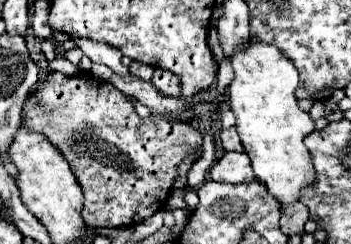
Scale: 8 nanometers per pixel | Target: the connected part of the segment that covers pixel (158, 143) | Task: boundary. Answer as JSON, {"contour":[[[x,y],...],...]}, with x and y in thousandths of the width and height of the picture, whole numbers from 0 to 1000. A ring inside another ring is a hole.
{"contour":[[[142,291],[68,414],[63,512],[91,545],[137,561],[165,627],[194,660],[239,783],[245,824],[234,889],[251,930],[365,930],[439,881],[484,799],[507,668],[575,594],[575,545],[564,529],[536,520],[536,504],[490,504],[462,471],[399,480],[382,455],[376,398],[330,373],[319,340],[262,316],[262,299],[194,316],[165,291]]]}

